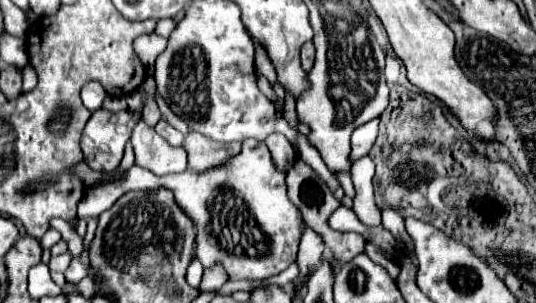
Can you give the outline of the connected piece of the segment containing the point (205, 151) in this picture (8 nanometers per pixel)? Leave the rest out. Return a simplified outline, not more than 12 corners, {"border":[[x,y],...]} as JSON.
{"border":[[188,132],[184,150],[194,172],[224,164],[238,144]]}

